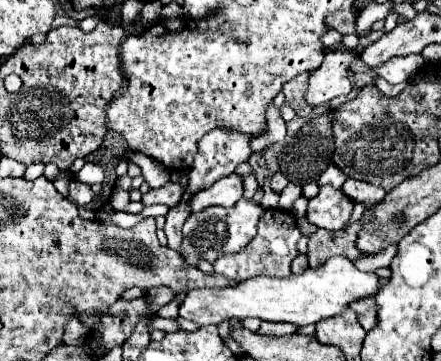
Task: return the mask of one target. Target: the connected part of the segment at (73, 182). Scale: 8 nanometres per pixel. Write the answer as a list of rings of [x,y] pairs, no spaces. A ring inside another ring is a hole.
[[[75,178],[70,179],[69,195],[71,195],[71,201],[75,201],[77,205],[87,205],[93,199],[91,185],[79,183]]]

